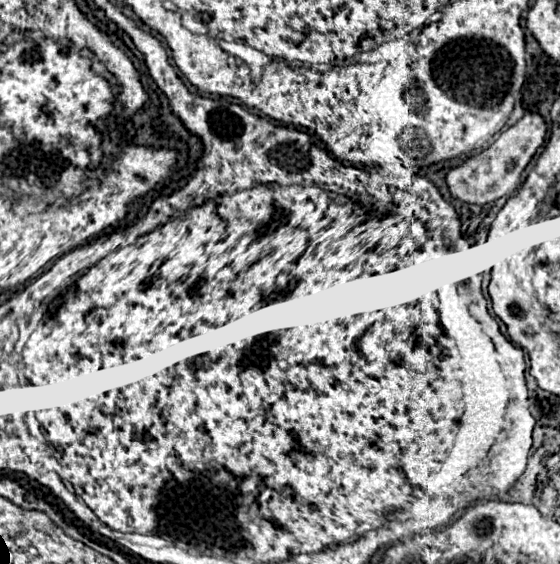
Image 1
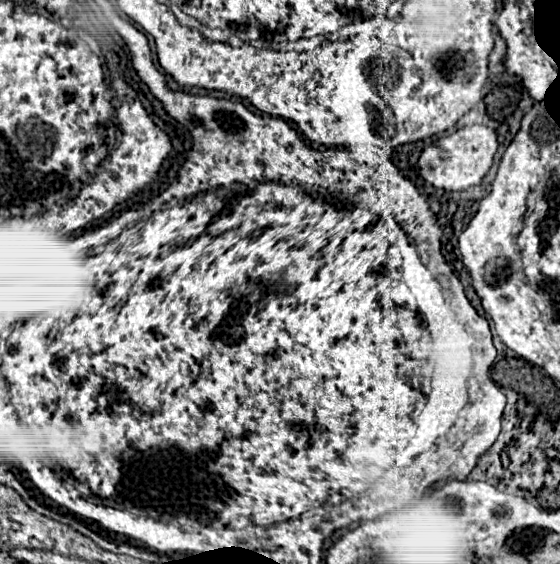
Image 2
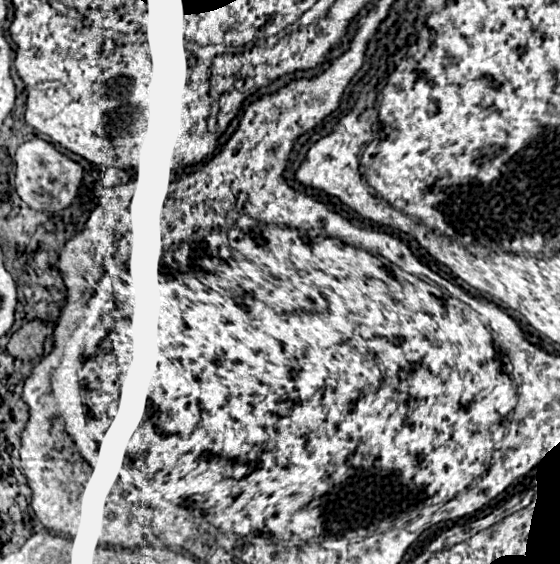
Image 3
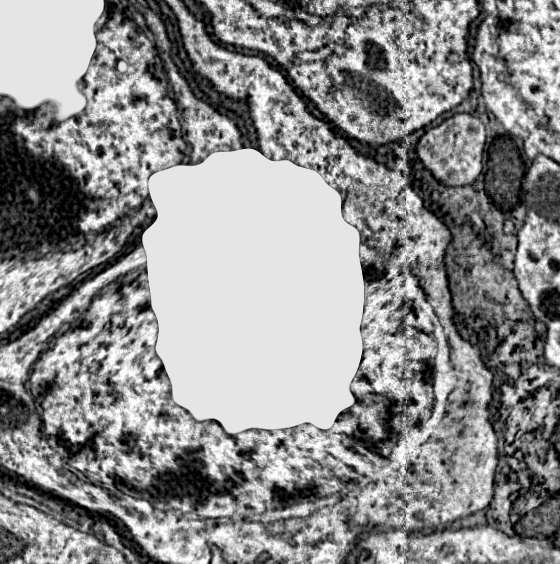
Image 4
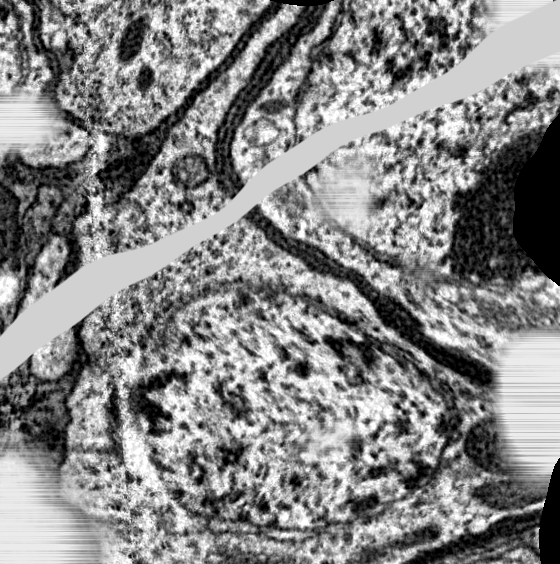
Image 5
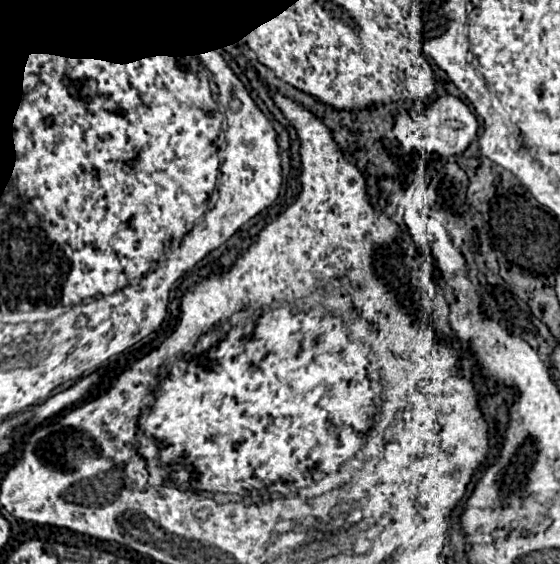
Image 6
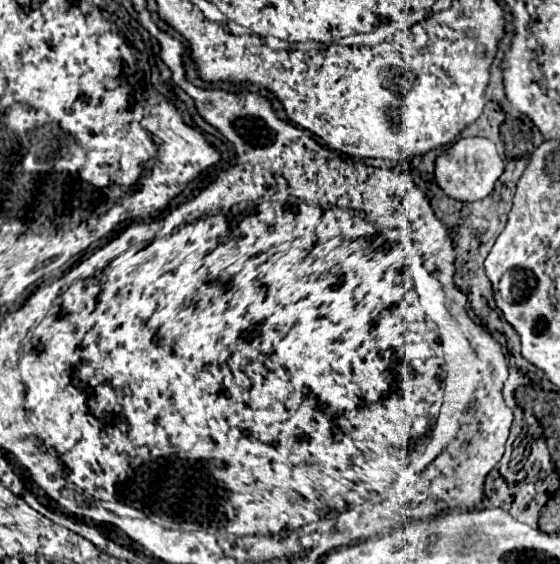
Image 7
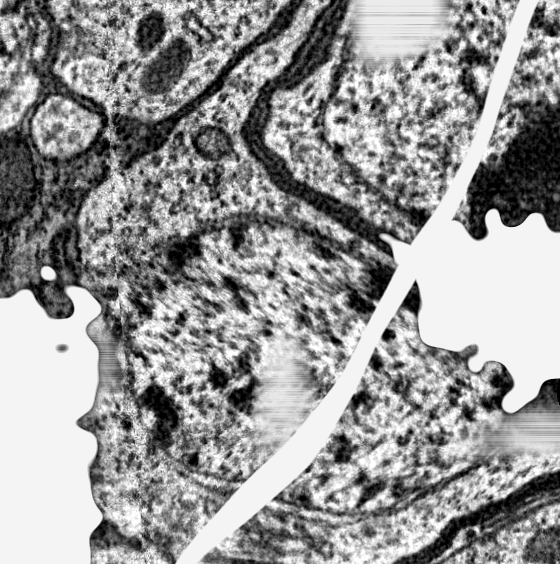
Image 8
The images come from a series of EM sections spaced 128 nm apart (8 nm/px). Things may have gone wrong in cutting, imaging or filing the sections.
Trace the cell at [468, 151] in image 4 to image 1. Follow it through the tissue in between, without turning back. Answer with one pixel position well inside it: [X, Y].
[494, 174]

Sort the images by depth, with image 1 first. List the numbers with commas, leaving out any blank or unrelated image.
1, 2, 7, 3, 4, 8, 5, 6

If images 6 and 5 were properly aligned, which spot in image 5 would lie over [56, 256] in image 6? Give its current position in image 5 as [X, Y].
[473, 232]

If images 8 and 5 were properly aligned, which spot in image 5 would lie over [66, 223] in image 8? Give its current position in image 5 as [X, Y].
[46, 248]

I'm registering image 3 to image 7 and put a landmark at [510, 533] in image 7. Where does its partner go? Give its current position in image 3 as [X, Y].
[19, 554]

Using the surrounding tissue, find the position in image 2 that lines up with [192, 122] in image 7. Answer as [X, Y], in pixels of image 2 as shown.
[170, 113]

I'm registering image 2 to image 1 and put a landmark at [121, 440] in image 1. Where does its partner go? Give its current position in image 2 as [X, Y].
[90, 413]

